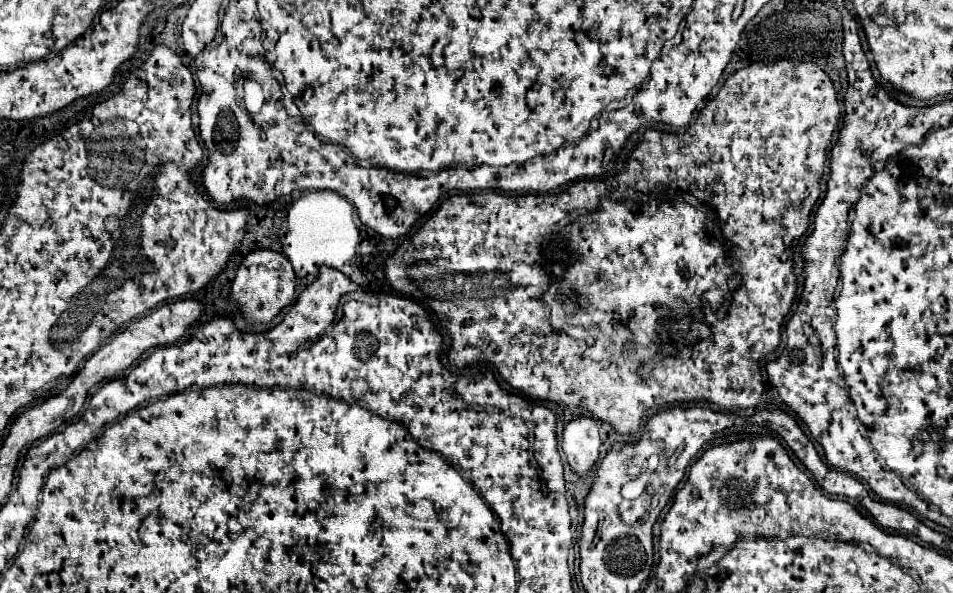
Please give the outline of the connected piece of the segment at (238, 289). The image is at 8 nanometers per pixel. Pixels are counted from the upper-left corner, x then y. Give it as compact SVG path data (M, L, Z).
M255 249L243 257L237 269L237 281L233 283L231 295L239 303L239 311L247 323L269 323L277 313L293 303L295 293L295 273L283 253L269 249Z

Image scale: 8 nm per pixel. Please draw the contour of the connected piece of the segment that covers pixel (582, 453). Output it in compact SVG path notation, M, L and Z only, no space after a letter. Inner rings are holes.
M579 415L573 421L567 421L563 429L563 451L579 477L585 477L593 469L599 457L599 447L601 439L595 419Z

